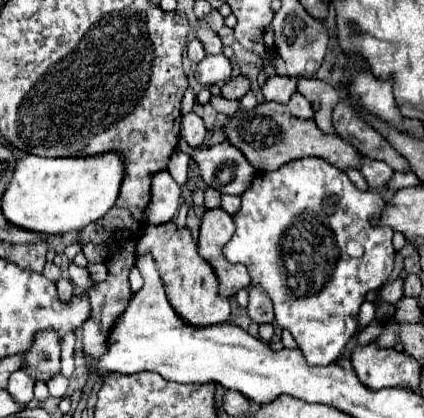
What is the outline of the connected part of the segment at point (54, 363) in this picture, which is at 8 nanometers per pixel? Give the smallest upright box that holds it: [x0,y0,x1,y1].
[22,331,60,379]

